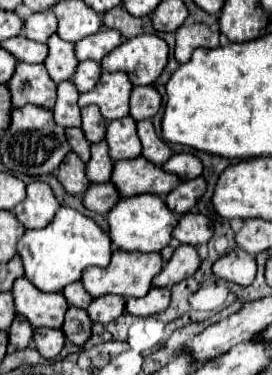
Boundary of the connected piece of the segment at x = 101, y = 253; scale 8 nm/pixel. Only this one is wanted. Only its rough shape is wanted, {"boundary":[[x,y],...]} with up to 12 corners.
{"boundary":[[60,207],[18,243],[26,277],[54,293],[92,265],[108,267],[112,239]]}

